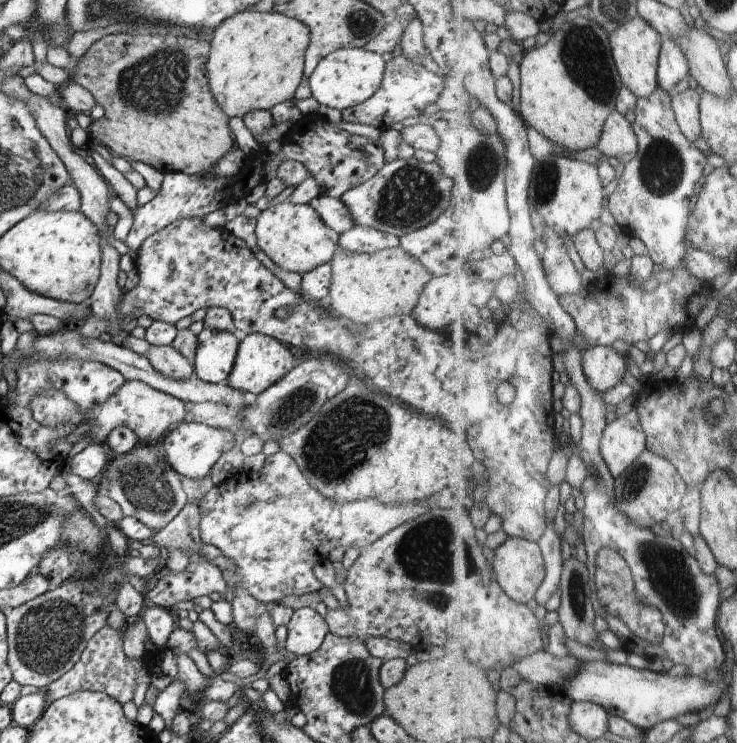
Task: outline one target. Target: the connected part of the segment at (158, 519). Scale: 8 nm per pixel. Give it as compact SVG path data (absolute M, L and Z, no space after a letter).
M140 443L128 454L115 456L113 461L108 463L108 488L105 492L122 508L125 517L137 518L140 522L148 525L148 528L156 530L156 532L166 528L187 503L186 493L182 490L182 484L180 483L180 476L158 454L158 445L156 443Z

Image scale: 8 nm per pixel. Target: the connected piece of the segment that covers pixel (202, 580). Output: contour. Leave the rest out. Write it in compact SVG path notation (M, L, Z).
M189 562L182 572L165 569L164 578L144 595L149 604L170 610L178 602L188 602L198 596L224 598L228 594L221 570L211 562Z

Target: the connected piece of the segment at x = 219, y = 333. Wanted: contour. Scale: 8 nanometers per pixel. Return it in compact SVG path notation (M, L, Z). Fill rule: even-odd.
M204 327L198 336L199 345L193 364L195 376L207 383L226 382L236 360L240 338L237 332Z

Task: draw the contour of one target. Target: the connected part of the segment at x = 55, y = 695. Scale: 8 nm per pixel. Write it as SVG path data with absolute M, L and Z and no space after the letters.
M110 625L104 626L102 630L98 630L90 642L86 645L86 650L82 652L80 660L76 662L76 666L51 682L45 689L46 698L50 702L56 702L59 698L66 698L75 692L94 691L107 694L110 698L115 698L122 706L133 701L134 692L136 692L136 680L138 680L138 672L142 668L148 670L148 676L151 677L159 672L162 675L161 660L164 655L163 650L157 649L156 654L145 652L141 660L131 660L124 653L122 632L112 628Z

